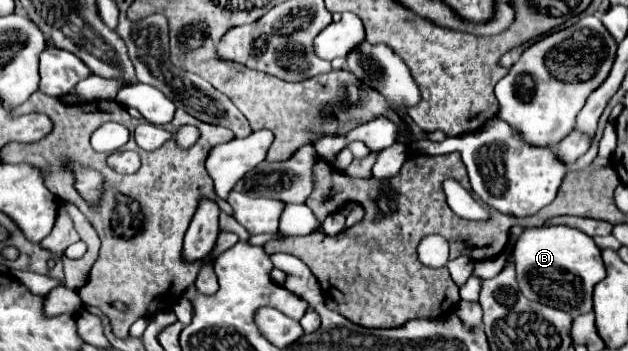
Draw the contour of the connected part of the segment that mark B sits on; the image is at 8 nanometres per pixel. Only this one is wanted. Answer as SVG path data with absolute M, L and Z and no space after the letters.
M570 226L524 228L514 244L512 256L520 292L528 300L564 310L570 316L592 310L592 288L606 276L606 270L600 248L588 234Z

